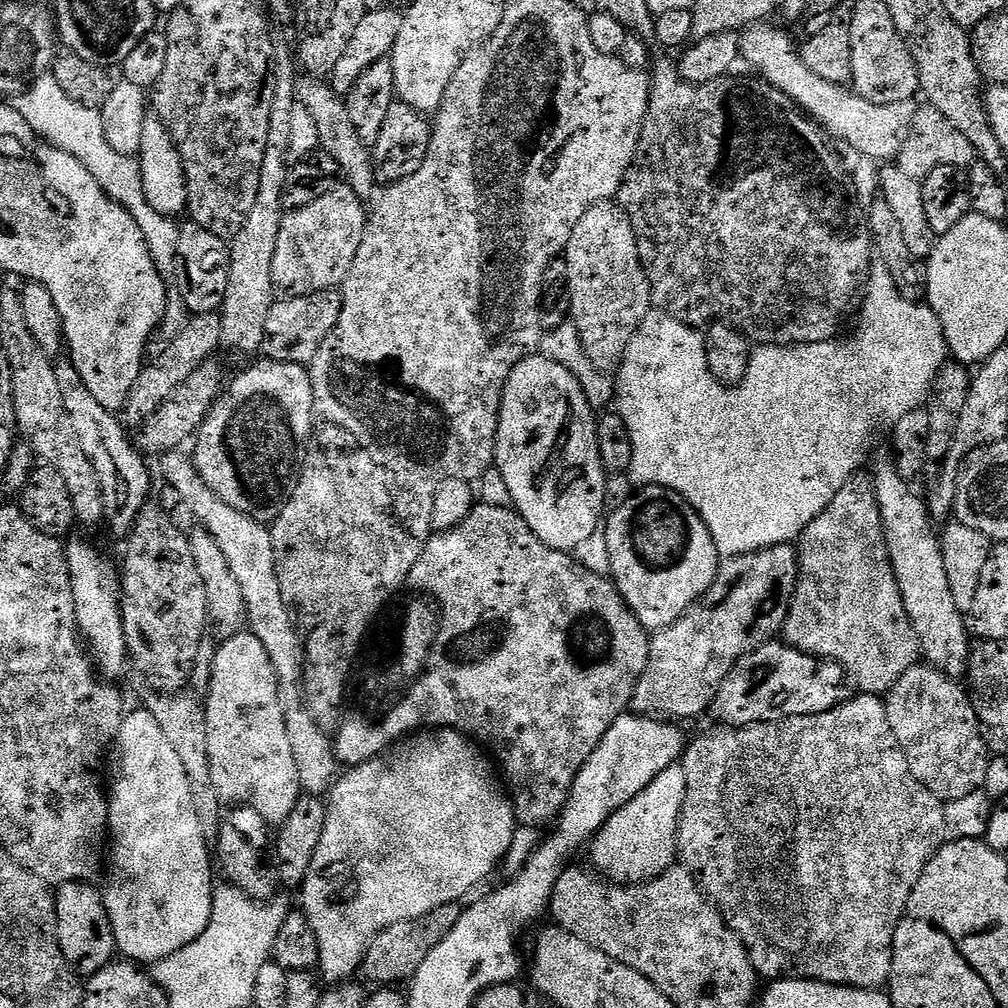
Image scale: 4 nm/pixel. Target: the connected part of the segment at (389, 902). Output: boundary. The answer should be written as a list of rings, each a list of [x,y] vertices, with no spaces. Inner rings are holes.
[[[440,730],[435,734],[416,734],[411,738],[405,739],[403,742],[397,743],[391,750],[385,751],[383,754],[376,756],[373,760],[364,760],[363,762],[360,762],[360,765],[358,765],[357,768],[350,769],[349,772],[346,773],[345,776],[337,782],[337,784],[333,783],[331,785],[330,795],[332,794],[332,801],[329,799],[326,804],[326,815],[324,818],[322,838],[318,842],[318,850],[316,851],[316,853],[314,854],[314,858],[310,862],[310,870],[306,874],[306,878],[304,879],[304,883],[302,885],[302,893],[304,892],[304,910],[302,909],[302,916],[306,921],[307,927],[309,929],[312,927],[310,936],[313,938],[313,940],[315,940],[315,949],[318,953],[318,969],[320,968],[321,974],[329,980],[329,985],[343,985],[345,982],[351,981],[353,979],[354,976],[352,975],[354,975],[355,972],[357,975],[357,973],[361,971],[362,965],[364,963],[364,955],[367,954],[368,947],[372,945],[372,941],[375,940],[381,932],[386,931],[387,928],[389,928],[390,926],[394,926],[398,922],[406,922],[407,920],[413,920],[414,918],[422,918],[426,914],[430,914],[434,910],[438,910],[439,908],[441,908],[442,906],[446,906],[447,904],[455,905],[457,902],[460,902],[456,900],[462,899],[463,896],[471,890],[471,888],[478,887],[479,884],[482,883],[483,880],[486,879],[487,876],[495,870],[495,868],[499,869],[501,867],[505,854],[510,850],[510,846],[514,842],[514,834],[516,833],[516,829],[518,827],[518,817],[516,815],[516,809],[514,807],[513,801],[510,799],[509,793],[506,791],[501,777],[498,775],[498,772],[498,777],[496,777],[495,770],[492,769],[490,765],[488,765],[489,757],[487,755],[485,755],[486,757],[484,757],[483,754],[485,755],[485,753],[481,751],[481,749],[477,747],[477,745],[473,743],[473,741],[469,739],[469,737],[465,736],[462,732],[457,732],[455,730]]]

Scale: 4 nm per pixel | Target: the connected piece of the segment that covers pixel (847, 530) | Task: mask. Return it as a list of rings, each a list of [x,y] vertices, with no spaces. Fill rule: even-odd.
[[[837,498],[822,515],[813,519],[806,532],[809,536],[804,544],[804,553],[799,553],[798,556],[798,579],[794,584],[794,595],[788,615],[782,620],[783,639],[792,647],[809,652],[811,656],[841,664],[845,673],[851,679],[852,676],[856,679],[861,693],[887,693],[895,685],[892,683],[915,662],[916,656],[918,660],[921,651],[903,610],[884,537],[882,518],[879,514],[848,516],[843,499]]]

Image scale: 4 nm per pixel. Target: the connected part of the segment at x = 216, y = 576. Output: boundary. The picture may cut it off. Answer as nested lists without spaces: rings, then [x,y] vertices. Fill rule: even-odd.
[[[196,526],[193,532],[187,533],[190,554],[194,558],[196,573],[203,588],[203,606],[207,612],[207,624],[204,627],[204,637],[201,638],[201,646],[198,648],[198,656],[195,675],[200,678],[207,677],[212,670],[214,654],[216,653],[218,642],[232,637],[235,632],[241,631],[242,621],[245,619],[244,599],[245,590],[240,585],[240,578],[230,562],[227,561],[226,554],[223,553],[220,541],[212,537],[203,526]]]

